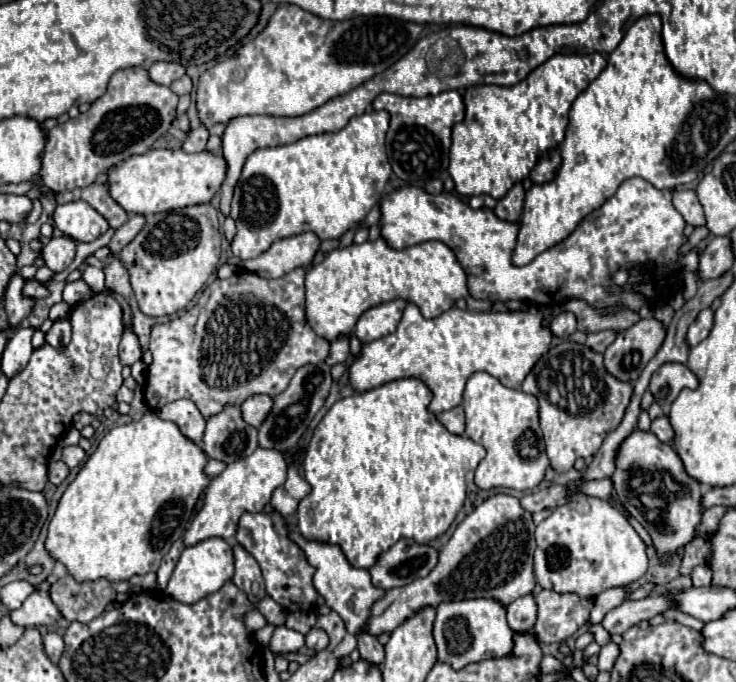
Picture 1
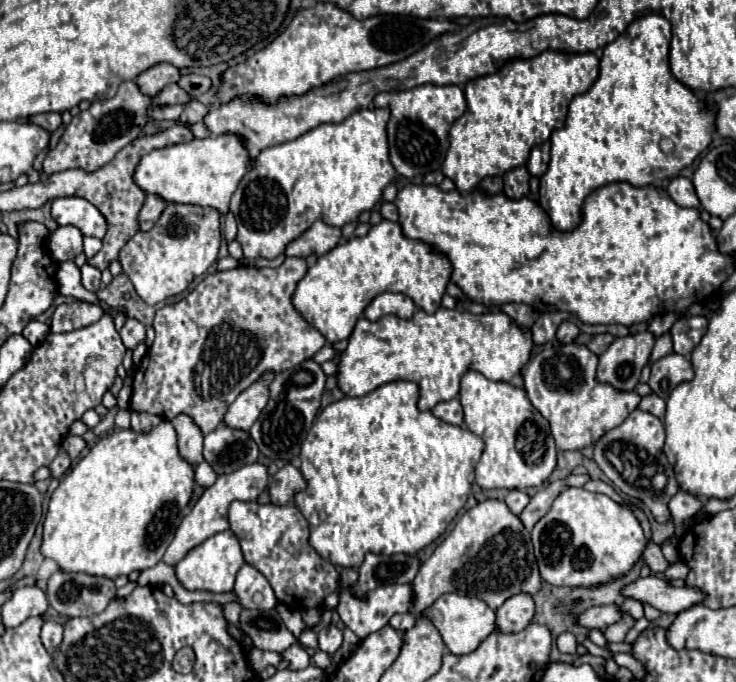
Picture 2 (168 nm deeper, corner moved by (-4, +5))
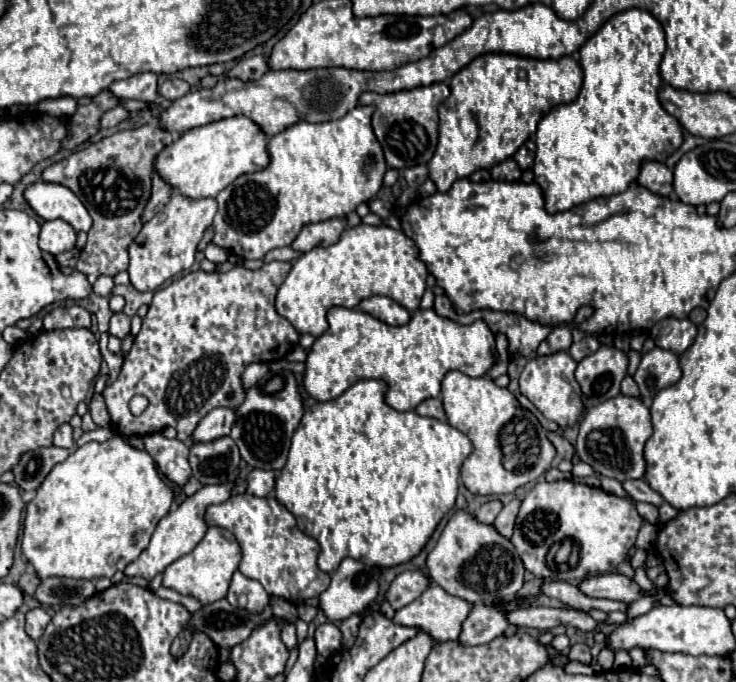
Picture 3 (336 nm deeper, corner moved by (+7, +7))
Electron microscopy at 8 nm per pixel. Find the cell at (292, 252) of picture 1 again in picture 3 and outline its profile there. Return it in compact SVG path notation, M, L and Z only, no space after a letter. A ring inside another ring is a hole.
M331 218L317 224L307 224L299 232L291 248L299 252L307 252L313 250L315 246L331 246L339 240L345 228L347 228L347 218Z

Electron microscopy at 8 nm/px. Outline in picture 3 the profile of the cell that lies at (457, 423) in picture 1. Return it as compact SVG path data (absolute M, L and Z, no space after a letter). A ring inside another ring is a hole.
M427 398L423 400L417 408L415 408L417 414L421 416L429 416L429 418L437 418L441 422L445 422L445 412L443 412L443 404L441 404L441 398Z

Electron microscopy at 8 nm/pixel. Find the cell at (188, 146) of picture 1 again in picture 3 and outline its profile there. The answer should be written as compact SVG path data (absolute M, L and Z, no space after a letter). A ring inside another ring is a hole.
M155 120L133 130L117 132L109 138L89 144L83 150L51 164L43 170L45 182L57 182L71 188L79 200L85 204L93 218L89 230L89 240L81 250L77 260L77 270L87 276L93 284L99 276L115 276L129 266L127 248L139 234L143 222L141 212L145 210L145 200L149 200L149 188L153 180L153 160L161 148L173 142L173 134L163 130Z

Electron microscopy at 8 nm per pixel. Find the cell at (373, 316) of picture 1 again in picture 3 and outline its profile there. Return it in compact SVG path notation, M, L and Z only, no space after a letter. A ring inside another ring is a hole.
M371 296L363 300L359 308L389 326L403 326L411 320L411 312L387 296Z

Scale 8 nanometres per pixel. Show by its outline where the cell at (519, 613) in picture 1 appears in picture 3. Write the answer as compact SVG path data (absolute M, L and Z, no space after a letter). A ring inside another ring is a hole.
M477 604L471 608L469 616L463 622L461 636L457 638L459 644L465 646L477 646L477 644L487 644L493 638L501 636L507 628L505 612L499 610L497 606L487 606L487 604Z

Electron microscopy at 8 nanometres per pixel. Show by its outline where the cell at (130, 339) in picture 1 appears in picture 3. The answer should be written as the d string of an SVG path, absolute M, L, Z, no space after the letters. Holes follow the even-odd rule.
M117 312L111 316L111 322L109 322L109 334L111 336L125 338L129 334L129 328L131 328L131 318L127 314Z

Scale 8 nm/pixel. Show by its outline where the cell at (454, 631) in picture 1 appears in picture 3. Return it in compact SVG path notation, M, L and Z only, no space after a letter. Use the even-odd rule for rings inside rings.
M431 584L417 600L395 610L393 622L421 628L435 640L447 642L459 638L461 624L469 612L469 602L447 594L443 588L437 588L437 584Z

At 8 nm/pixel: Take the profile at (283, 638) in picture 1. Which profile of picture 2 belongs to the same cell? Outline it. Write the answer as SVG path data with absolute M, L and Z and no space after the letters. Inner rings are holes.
M242 608L240 614L242 630L252 638L252 644L260 650L284 652L288 646L296 644L296 636L284 626L276 610L248 610Z

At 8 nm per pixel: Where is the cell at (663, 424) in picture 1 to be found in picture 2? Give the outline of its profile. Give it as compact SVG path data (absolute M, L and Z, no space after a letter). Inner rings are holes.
M650 394L650 396L644 396L642 400L640 400L640 404L638 404L638 408L640 410L644 410L644 412L650 412L650 414L654 414L656 418L664 418L664 414L666 414L666 402L660 398L660 396L656 396L656 394Z

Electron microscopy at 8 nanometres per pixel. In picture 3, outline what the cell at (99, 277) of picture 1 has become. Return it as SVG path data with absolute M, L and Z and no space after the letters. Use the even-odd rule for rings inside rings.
M99 276L97 282L93 284L93 292L97 296L111 296L111 290L113 290L113 278L111 276Z

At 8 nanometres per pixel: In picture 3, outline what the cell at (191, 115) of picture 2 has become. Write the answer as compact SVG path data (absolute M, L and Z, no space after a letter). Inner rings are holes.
M143 72L135 74L127 80L115 80L109 86L109 92L117 98L135 98L135 100L145 100L145 102L159 102L163 108L169 106L164 98L159 98L157 94L158 76L153 72Z

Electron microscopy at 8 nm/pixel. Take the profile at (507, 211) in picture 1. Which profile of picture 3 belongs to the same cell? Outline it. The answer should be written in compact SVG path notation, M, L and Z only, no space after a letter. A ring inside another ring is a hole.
M513 158L503 160L501 164L497 164L497 166L491 168L493 180L501 180L501 182L517 182L517 180L521 180L521 174L523 172L521 172L519 164Z

